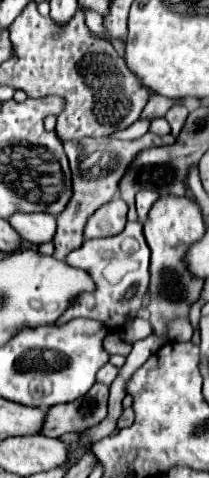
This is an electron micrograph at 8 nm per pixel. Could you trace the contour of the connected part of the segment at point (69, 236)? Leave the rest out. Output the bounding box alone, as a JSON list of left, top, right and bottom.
[52,131,176,259]

